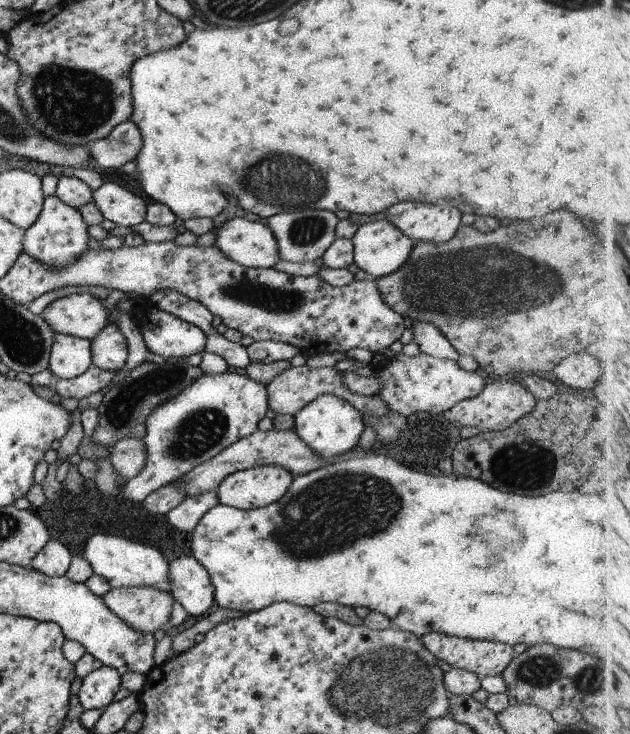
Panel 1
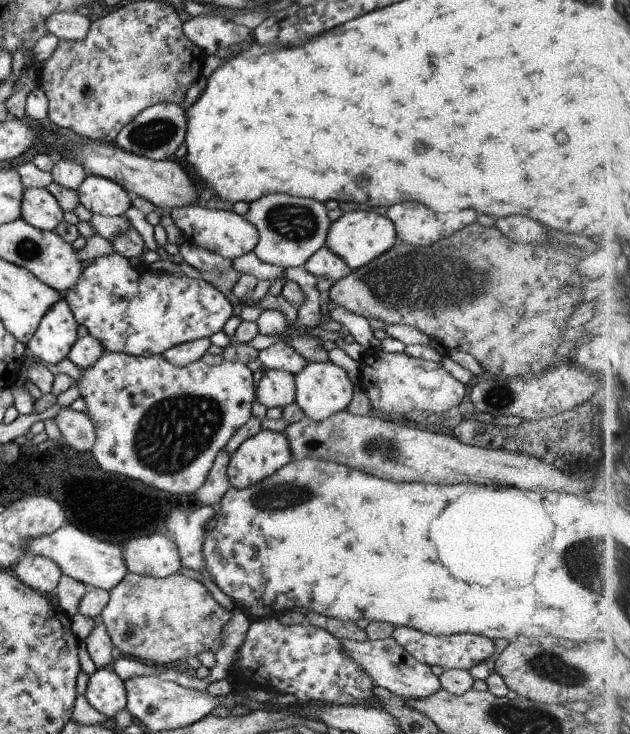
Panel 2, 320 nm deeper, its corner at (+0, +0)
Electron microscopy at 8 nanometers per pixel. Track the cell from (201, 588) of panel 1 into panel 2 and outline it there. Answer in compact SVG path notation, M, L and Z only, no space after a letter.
M160 533L129 538L120 551L129 573L159 578L177 573L181 567L175 543Z

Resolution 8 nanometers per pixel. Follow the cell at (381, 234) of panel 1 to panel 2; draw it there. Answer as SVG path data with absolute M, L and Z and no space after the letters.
M353 210L341 213L327 227L324 247L335 253L351 271L362 267L375 257L382 255L397 243L395 229L386 216L381 216L371 210Z

